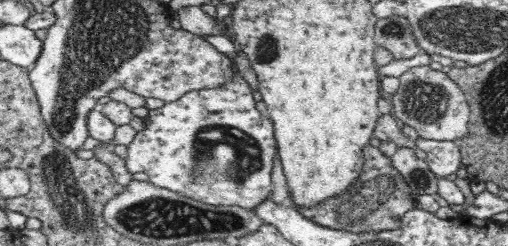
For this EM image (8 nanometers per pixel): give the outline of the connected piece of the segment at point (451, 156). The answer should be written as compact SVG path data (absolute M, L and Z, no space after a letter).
M418 138L416 145L425 152L424 161L440 179L453 178L461 163L460 148L454 141L432 141Z

